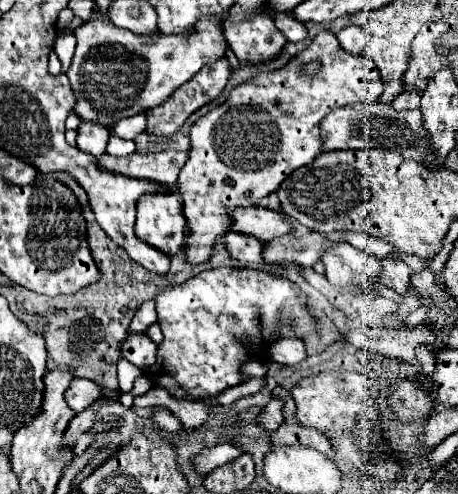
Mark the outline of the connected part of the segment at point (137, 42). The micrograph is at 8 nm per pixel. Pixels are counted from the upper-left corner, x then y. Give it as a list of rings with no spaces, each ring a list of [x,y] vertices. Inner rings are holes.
[[[206,16],[204,20],[196,22],[194,34],[190,36],[136,36],[130,30],[114,26],[110,20],[92,20],[84,22],[74,30],[76,34],[76,52],[68,70],[68,80],[76,98],[76,106],[72,108],[72,114],[76,114],[82,122],[98,122],[106,128],[114,128],[122,118],[138,116],[142,112],[148,112],[150,108],[156,108],[162,104],[180,84],[188,82],[202,66],[216,62],[226,52],[226,40],[222,36],[222,16]]]

